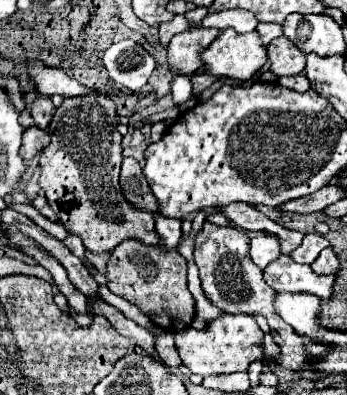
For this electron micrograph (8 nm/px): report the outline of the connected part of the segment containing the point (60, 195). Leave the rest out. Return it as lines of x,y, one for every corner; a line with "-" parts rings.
92,93
82,97
66,97
60,107
56,107
54,117
48,125
50,145
40,153
40,187
48,199
48,205
58,215
58,221
68,233
82,237
84,247
92,253
110,253
116,245
126,239
138,239
146,245
156,245
160,239
154,231
154,215
130,205
120,189
120,165
122,165
122,135
118,133
116,103
106,93

